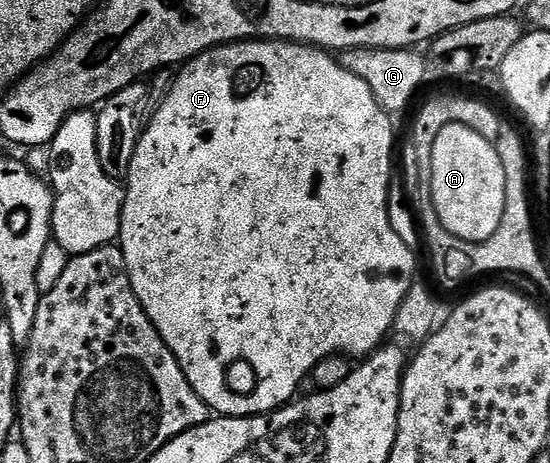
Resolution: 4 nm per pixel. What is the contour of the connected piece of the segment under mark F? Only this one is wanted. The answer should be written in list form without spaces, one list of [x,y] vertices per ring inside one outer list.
[[[239,41],[236,43],[224,43],[220,47],[213,47],[202,55],[197,55],[189,60],[181,68],[182,71],[174,79],[166,100],[158,107],[158,112],[150,119],[150,124],[141,128],[138,144],[132,157],[130,172],[124,180],[124,194],[122,197],[122,216],[120,217],[120,233],[116,240],[117,246],[122,248],[122,256],[126,262],[126,272],[132,281],[132,289],[152,325],[160,333],[164,345],[172,349],[180,369],[184,369],[184,377],[188,377],[188,385],[196,389],[196,393],[209,405],[211,412],[222,417],[245,419],[251,415],[269,415],[270,412],[285,407],[299,394],[298,386],[309,376],[310,371],[320,361],[324,361],[330,355],[339,354],[343,357],[365,357],[374,354],[379,347],[387,342],[386,334],[394,331],[396,313],[404,301],[404,297],[415,286],[414,279],[414,255],[410,247],[398,236],[394,223],[390,220],[390,170],[396,167],[396,143],[394,147],[394,123],[391,112],[386,111],[378,104],[372,89],[356,77],[356,73],[348,73],[341,62],[329,50],[321,47],[312,47],[305,43],[291,43],[289,41]]]

